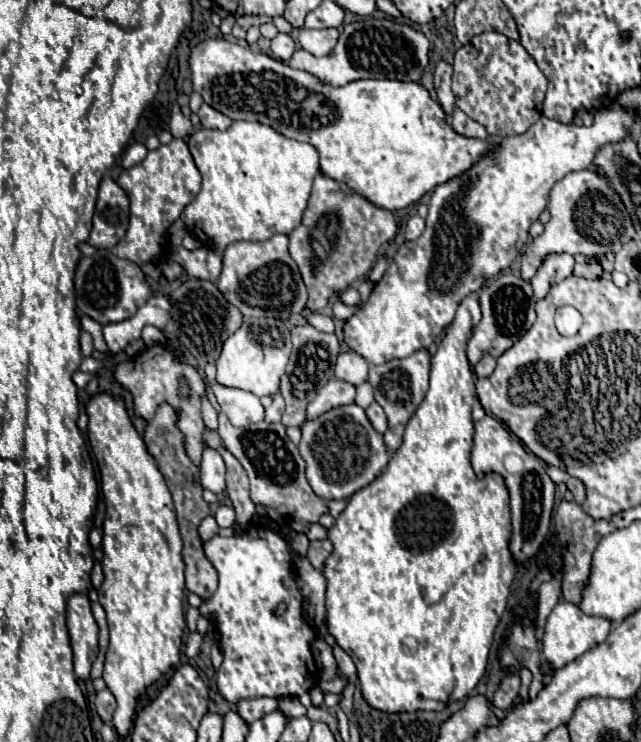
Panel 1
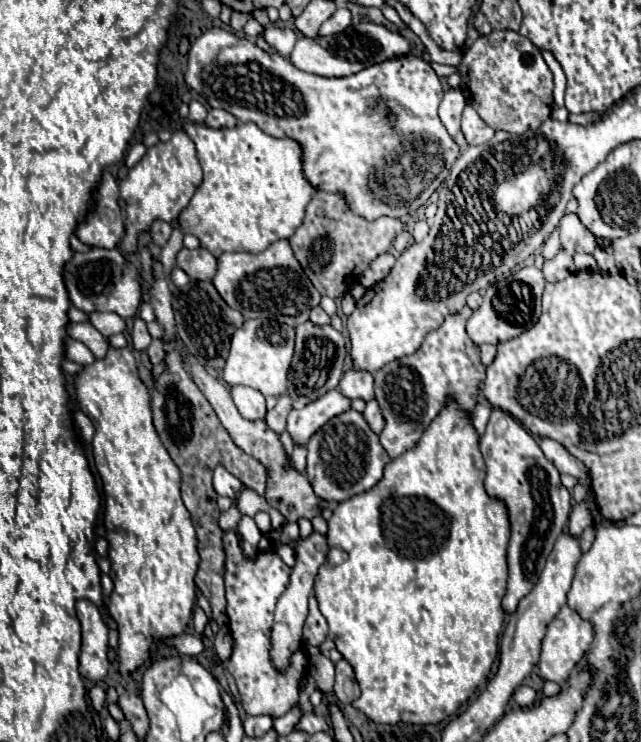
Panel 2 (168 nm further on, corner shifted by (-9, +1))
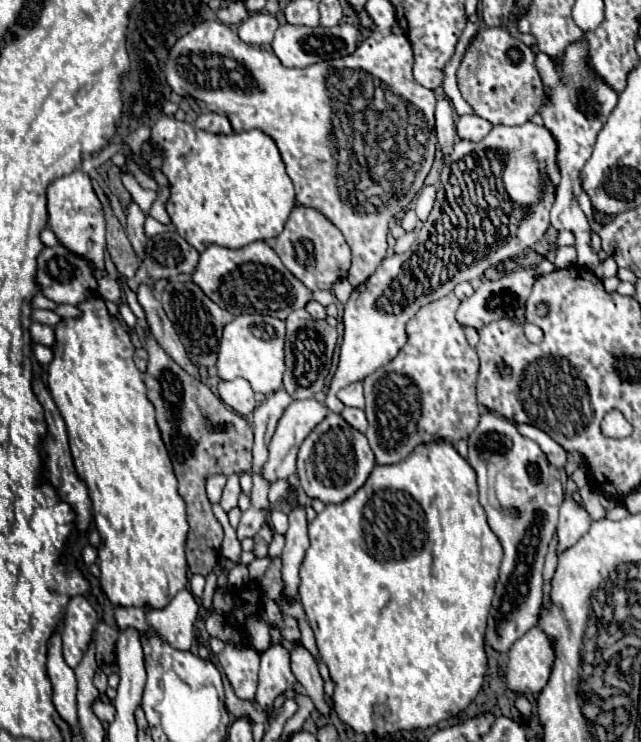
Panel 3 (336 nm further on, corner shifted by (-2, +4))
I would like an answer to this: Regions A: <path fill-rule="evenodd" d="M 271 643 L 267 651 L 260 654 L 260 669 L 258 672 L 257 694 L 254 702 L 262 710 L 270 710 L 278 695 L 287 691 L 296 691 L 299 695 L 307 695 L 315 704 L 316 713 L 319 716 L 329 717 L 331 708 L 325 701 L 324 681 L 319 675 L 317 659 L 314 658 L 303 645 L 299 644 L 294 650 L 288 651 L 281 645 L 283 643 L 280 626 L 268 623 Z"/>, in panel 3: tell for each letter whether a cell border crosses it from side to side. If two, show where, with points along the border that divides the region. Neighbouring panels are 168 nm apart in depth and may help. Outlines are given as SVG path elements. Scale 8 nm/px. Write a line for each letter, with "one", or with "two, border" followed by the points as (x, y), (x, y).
A: two, border (290, 652), (290, 670), (304, 688), (306, 694)

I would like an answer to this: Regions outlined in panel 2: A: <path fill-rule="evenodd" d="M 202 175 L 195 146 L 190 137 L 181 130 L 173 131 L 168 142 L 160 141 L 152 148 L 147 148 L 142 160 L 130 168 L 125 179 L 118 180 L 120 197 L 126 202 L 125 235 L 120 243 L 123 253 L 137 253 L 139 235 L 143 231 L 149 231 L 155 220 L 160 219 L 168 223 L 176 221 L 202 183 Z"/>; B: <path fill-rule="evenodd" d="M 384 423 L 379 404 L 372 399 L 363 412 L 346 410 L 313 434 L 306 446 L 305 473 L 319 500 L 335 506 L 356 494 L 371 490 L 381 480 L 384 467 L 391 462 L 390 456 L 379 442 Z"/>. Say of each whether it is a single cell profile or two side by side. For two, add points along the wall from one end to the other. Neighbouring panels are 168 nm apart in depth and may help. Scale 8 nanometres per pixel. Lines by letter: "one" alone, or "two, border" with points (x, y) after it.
A: one
B: two, border (361, 413), (367, 425), (378, 435)

